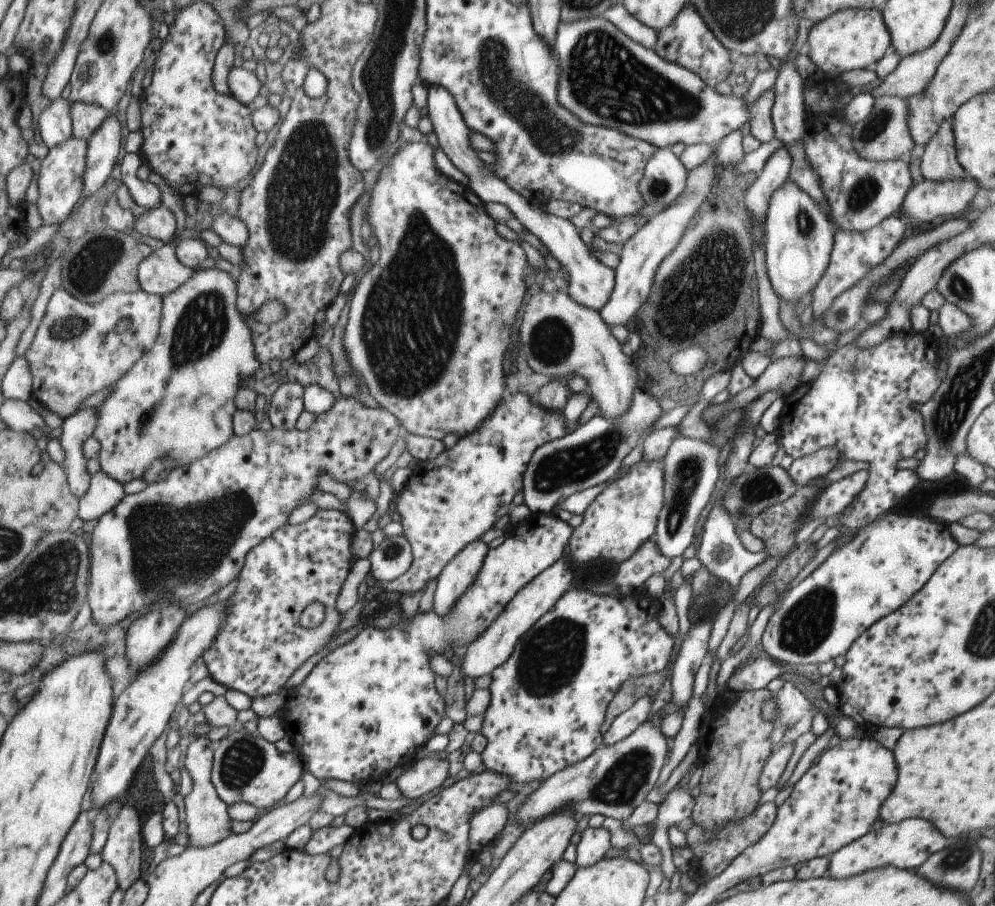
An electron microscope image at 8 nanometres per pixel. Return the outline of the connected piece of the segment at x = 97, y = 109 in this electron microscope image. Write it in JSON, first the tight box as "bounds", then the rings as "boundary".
{"bounds":[70,101,108,142],"boundary":[[[76,101],[70,105],[70,114],[73,124],[73,136],[82,137],[87,142],[104,122],[108,112],[96,103]]]}

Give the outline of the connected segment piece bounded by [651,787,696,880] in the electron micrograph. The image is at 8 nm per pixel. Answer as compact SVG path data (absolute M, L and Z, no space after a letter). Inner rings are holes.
M674 787L658 807L658 814L651 826L653 834L651 842L662 852L662 880L670 880L677 871L672 859L668 829L672 825L682 825L687 818L690 818L695 804L696 800L689 791Z

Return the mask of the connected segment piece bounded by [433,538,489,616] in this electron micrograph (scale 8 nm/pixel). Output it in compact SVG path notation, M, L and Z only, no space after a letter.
M481 538L476 539L446 563L437 576L434 590L433 610L437 615L446 616L456 600L474 582L488 551L487 544Z

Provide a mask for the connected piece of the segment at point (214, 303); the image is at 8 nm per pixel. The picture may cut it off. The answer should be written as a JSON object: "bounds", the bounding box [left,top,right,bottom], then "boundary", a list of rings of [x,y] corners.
{"bounds":[93,267,260,484],"boundary":[[[199,267],[186,283],[163,296],[156,342],[113,384],[114,390],[97,408],[99,419],[93,435],[101,442],[102,456],[97,458],[104,474],[126,484],[134,478],[141,478],[157,460],[169,459],[178,467],[184,466],[232,438],[233,416],[238,410],[236,393],[247,378],[256,374],[260,365],[249,320],[237,309],[237,282],[231,274],[219,268]]]}

